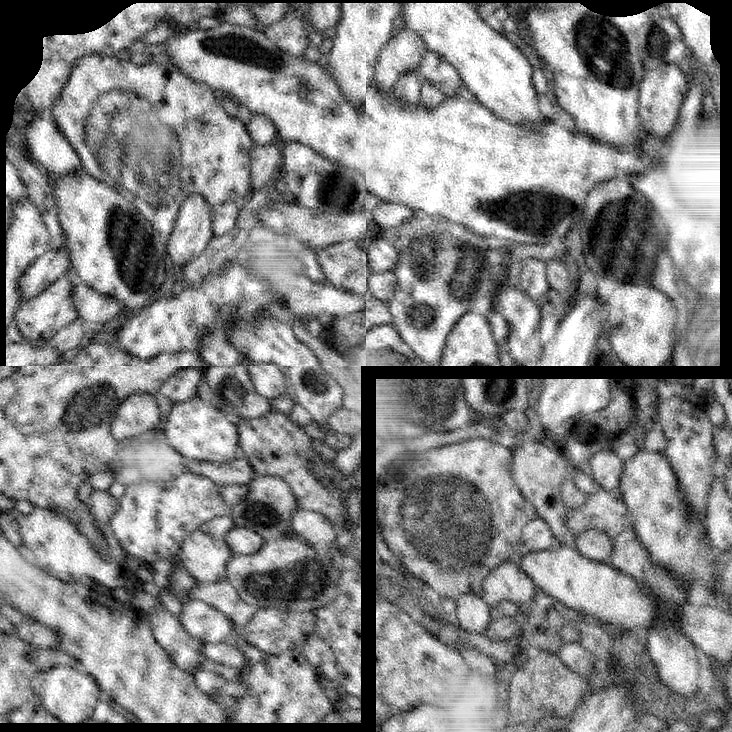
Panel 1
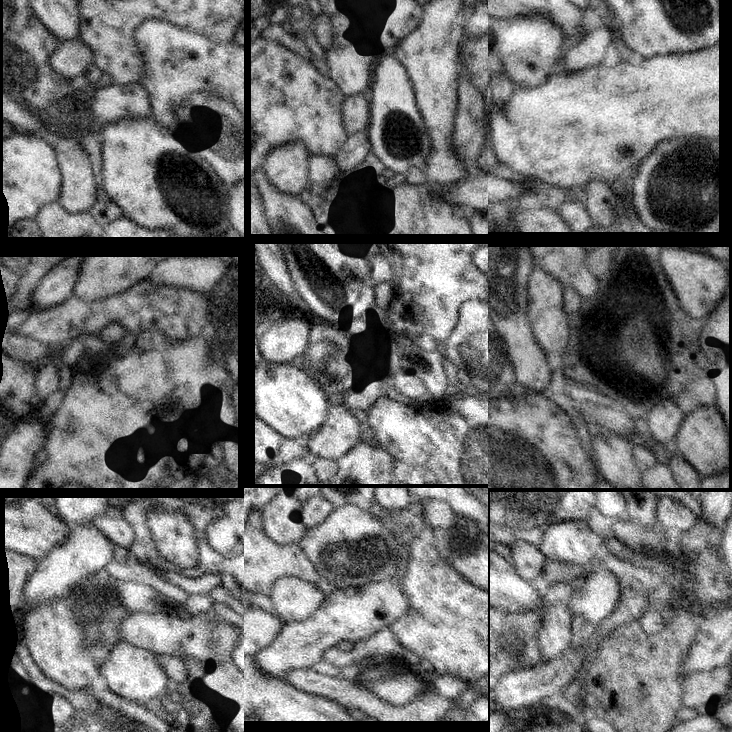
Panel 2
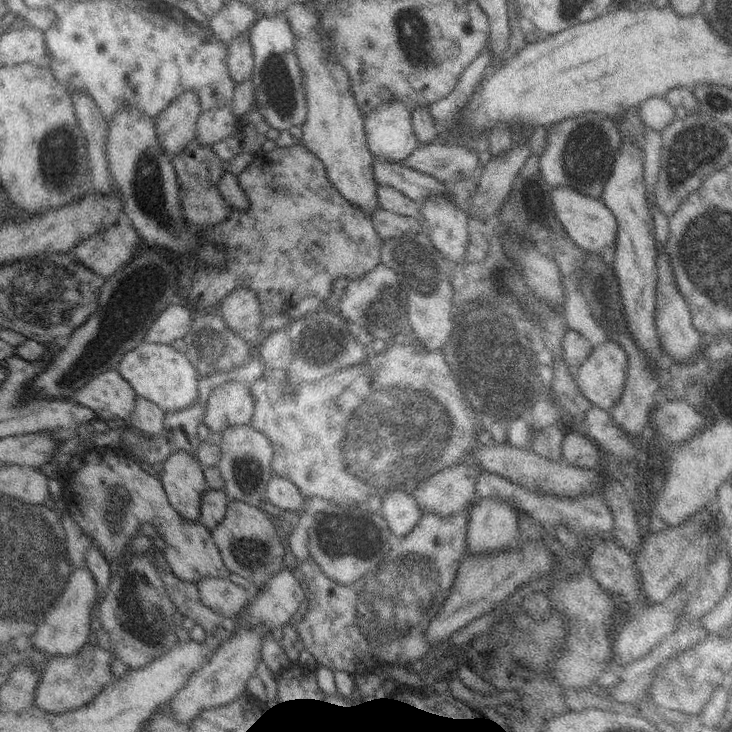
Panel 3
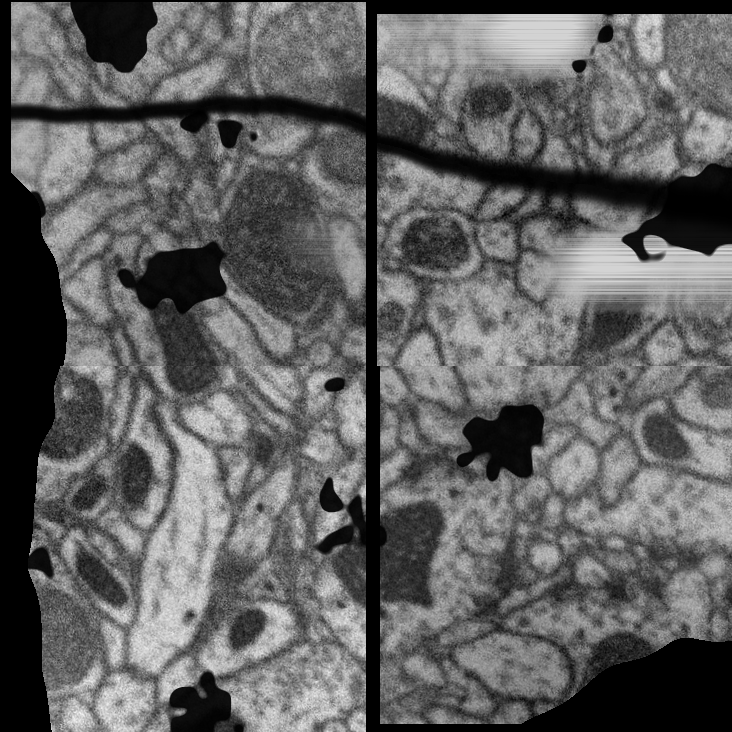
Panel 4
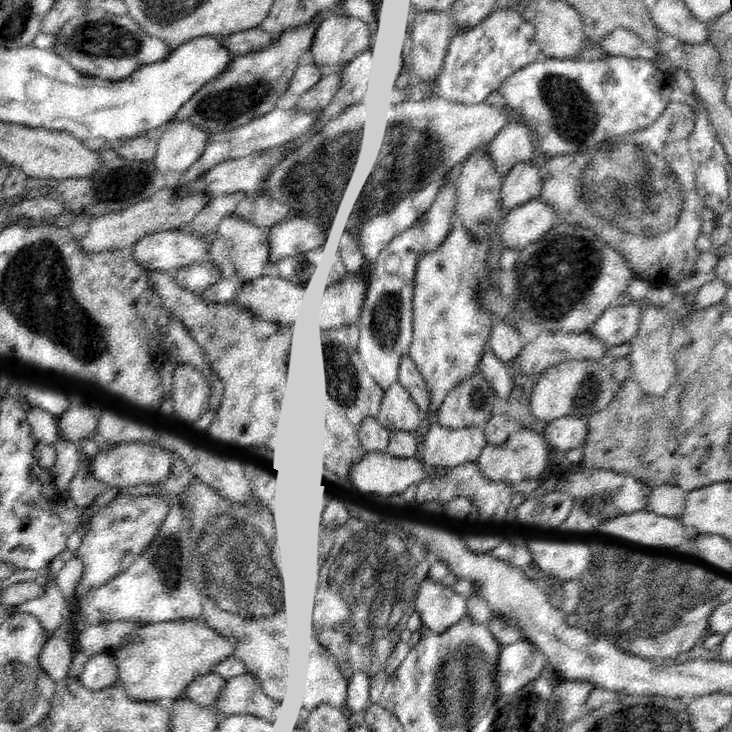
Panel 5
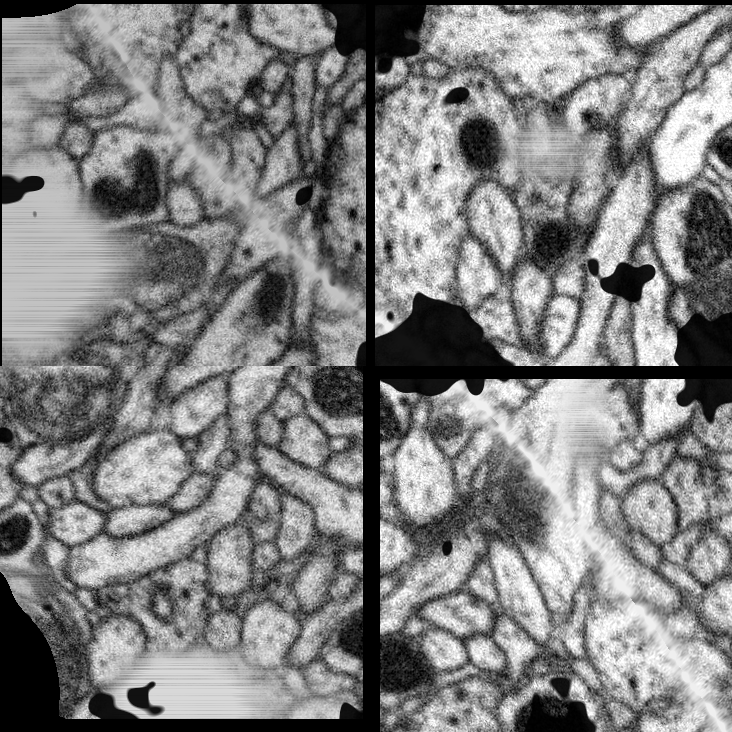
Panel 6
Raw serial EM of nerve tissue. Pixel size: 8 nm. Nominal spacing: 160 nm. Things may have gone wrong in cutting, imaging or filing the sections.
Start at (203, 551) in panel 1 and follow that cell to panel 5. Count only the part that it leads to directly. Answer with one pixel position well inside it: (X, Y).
(524, 454)

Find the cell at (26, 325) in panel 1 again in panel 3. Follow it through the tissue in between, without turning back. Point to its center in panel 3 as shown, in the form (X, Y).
(65, 230)

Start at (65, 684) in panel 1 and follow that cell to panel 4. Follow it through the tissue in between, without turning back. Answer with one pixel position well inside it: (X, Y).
(646, 35)

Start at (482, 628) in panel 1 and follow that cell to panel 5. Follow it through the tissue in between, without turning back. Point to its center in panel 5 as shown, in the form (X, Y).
(525, 223)

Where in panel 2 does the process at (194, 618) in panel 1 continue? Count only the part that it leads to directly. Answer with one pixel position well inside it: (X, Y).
(297, 600)

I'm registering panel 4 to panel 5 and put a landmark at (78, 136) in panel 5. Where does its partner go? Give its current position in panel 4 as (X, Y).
(226, 531)

